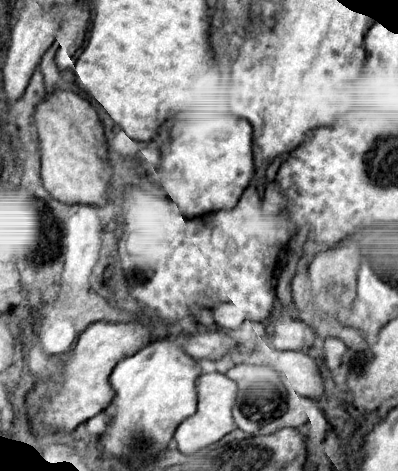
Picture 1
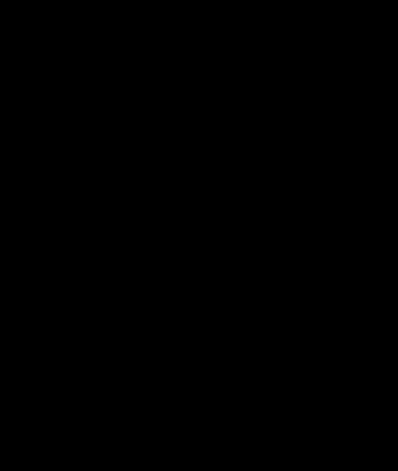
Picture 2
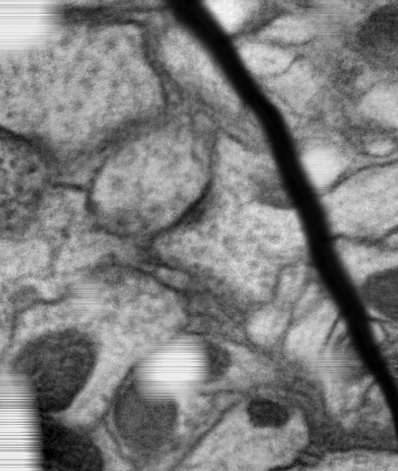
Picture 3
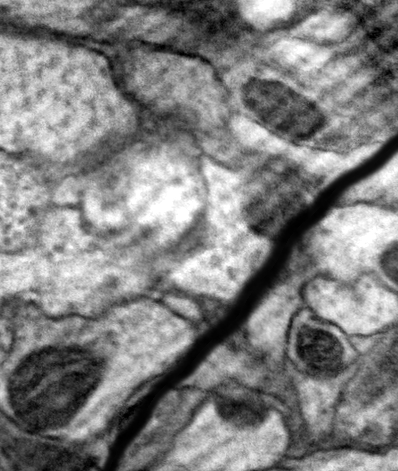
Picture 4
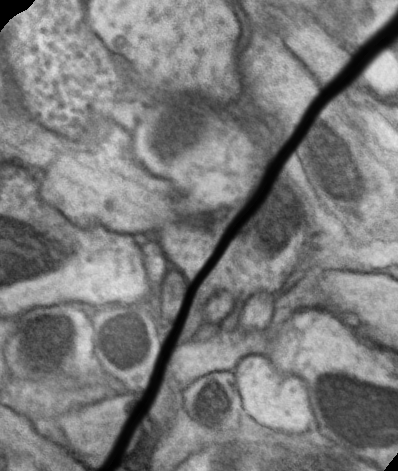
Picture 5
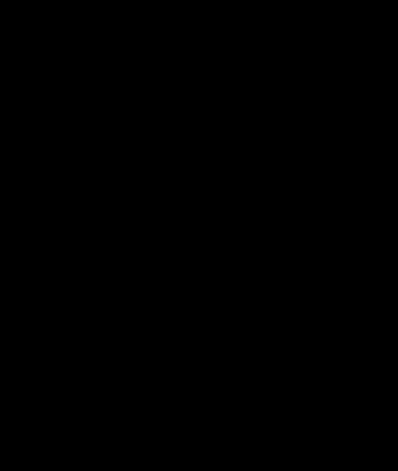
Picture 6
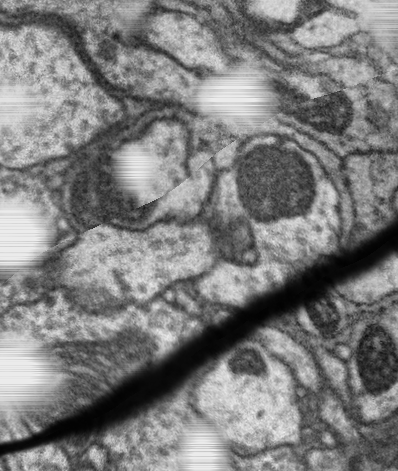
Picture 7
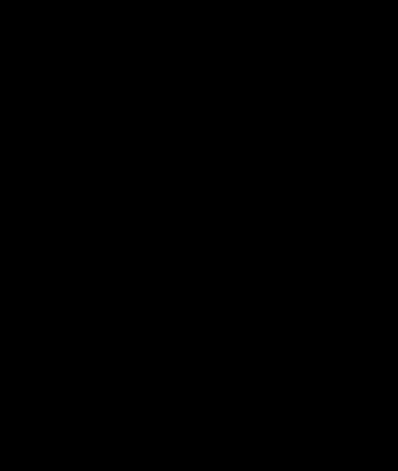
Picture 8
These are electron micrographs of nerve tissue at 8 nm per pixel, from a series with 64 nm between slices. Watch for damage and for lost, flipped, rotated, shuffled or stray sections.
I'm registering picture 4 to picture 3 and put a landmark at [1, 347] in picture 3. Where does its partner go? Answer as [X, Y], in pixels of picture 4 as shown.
[1, 361]

